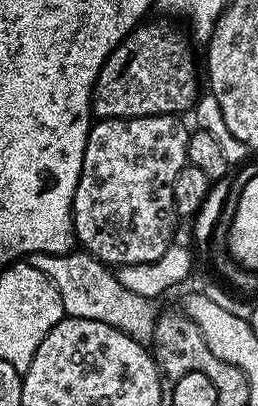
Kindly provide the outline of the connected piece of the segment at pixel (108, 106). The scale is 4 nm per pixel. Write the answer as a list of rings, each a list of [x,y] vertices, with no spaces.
[[[152,20],[139,24],[128,33],[104,62],[90,94],[90,110],[95,117],[123,120],[141,116],[172,116],[189,113],[198,103],[200,64],[194,61],[191,37],[166,20]]]

